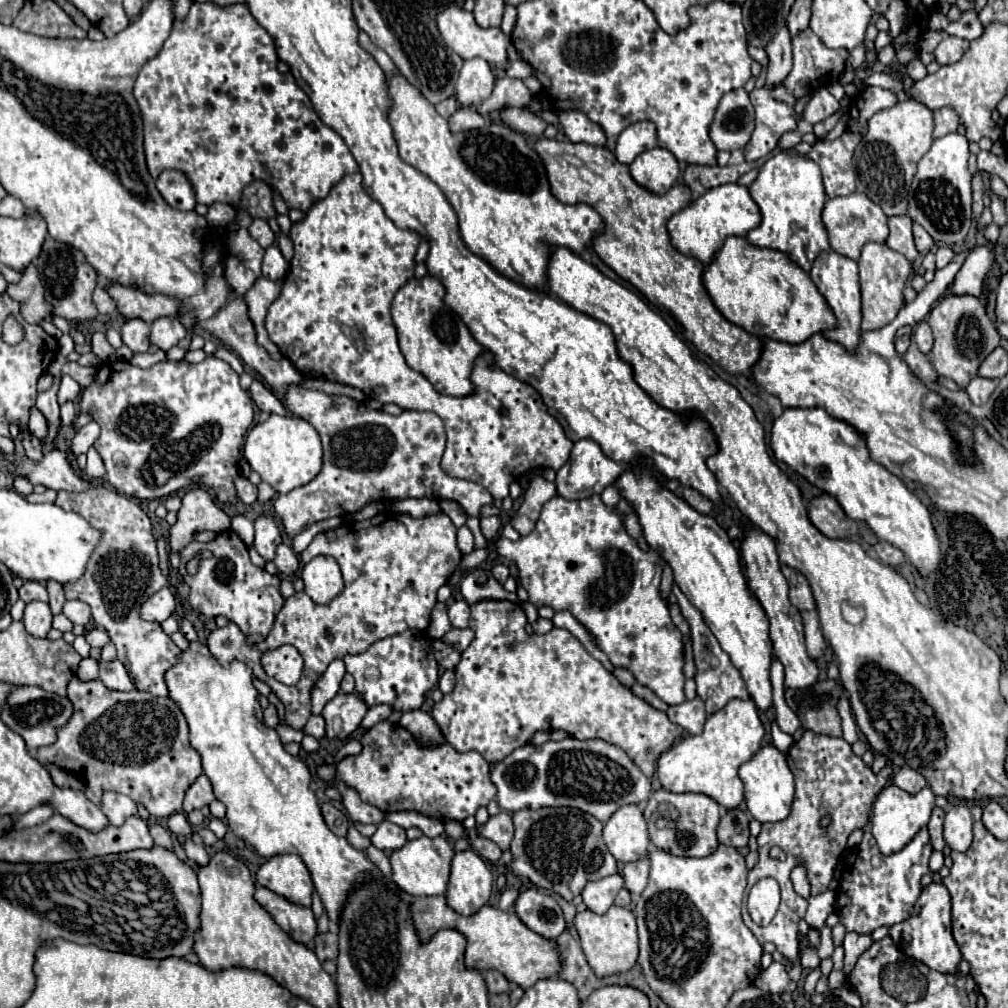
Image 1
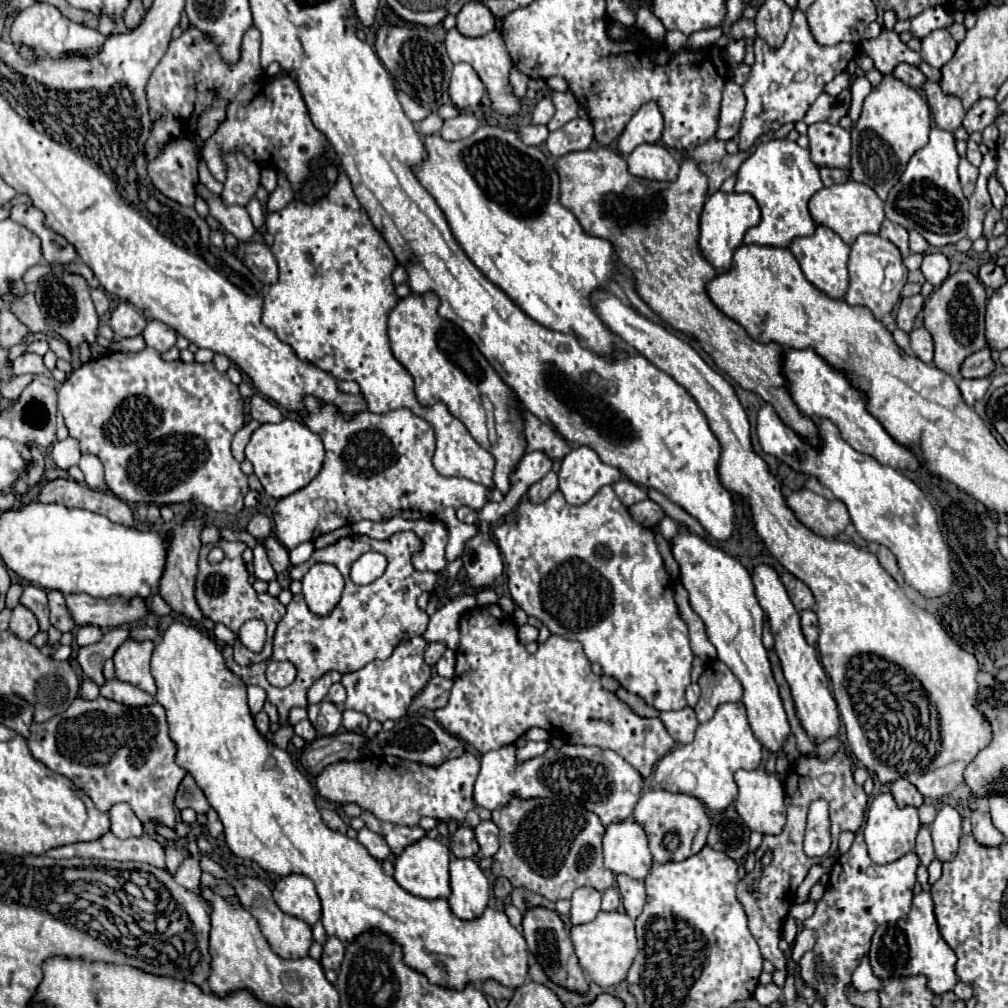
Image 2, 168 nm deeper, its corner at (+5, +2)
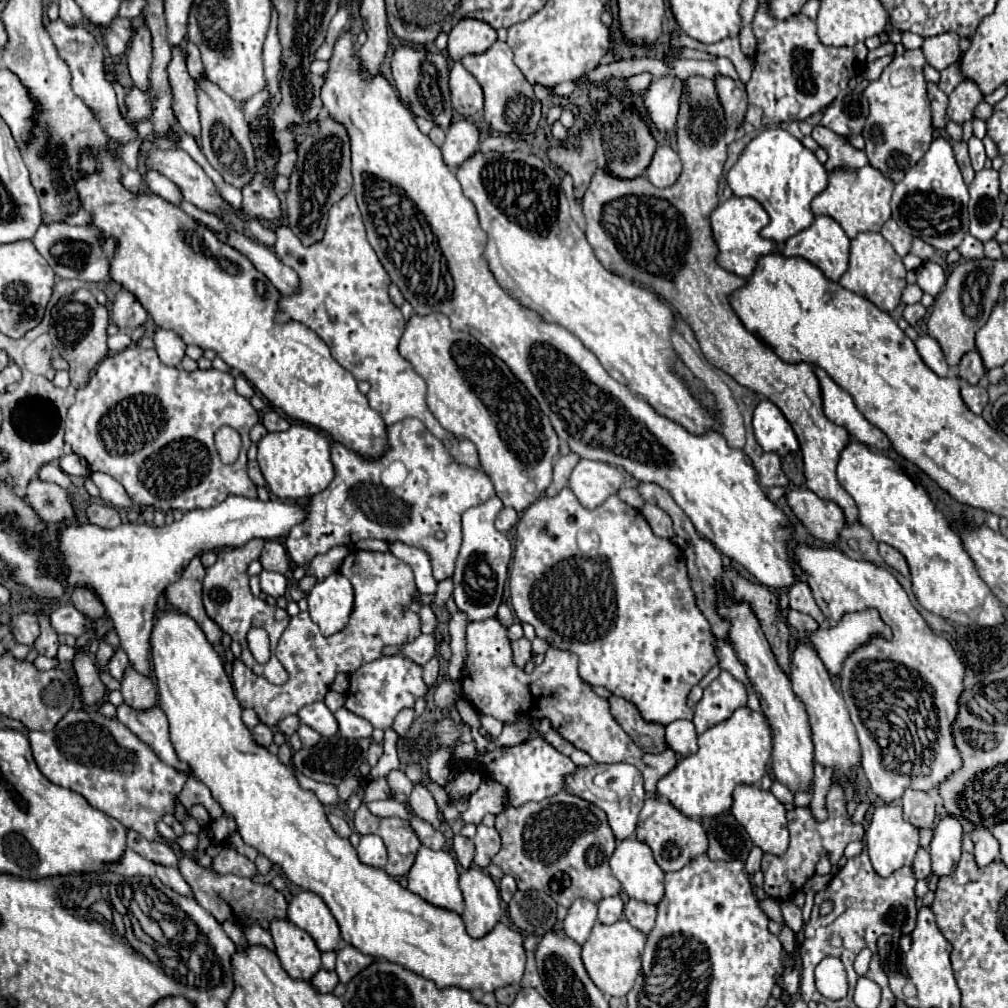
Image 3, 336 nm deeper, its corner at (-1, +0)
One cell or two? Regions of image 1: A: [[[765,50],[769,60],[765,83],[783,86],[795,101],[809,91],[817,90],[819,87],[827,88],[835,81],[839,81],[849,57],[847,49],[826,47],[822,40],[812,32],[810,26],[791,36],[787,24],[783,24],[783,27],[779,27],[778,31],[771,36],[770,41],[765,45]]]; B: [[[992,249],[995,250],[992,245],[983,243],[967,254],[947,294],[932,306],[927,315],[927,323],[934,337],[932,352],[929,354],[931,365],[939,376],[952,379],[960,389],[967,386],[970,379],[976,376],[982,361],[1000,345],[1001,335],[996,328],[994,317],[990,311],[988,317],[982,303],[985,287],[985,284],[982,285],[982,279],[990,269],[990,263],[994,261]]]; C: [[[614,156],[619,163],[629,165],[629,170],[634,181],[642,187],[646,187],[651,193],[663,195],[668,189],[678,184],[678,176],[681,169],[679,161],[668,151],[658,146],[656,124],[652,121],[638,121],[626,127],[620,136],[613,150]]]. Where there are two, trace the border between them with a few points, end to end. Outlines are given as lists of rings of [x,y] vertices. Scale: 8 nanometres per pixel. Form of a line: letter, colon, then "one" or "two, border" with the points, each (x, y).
A: two, border (791, 36), (792, 64), (789, 72), (777, 84)
B: two, border (947, 292), (968, 293), (981, 297)
C: two, border (657, 146), (644, 150), (629, 166)

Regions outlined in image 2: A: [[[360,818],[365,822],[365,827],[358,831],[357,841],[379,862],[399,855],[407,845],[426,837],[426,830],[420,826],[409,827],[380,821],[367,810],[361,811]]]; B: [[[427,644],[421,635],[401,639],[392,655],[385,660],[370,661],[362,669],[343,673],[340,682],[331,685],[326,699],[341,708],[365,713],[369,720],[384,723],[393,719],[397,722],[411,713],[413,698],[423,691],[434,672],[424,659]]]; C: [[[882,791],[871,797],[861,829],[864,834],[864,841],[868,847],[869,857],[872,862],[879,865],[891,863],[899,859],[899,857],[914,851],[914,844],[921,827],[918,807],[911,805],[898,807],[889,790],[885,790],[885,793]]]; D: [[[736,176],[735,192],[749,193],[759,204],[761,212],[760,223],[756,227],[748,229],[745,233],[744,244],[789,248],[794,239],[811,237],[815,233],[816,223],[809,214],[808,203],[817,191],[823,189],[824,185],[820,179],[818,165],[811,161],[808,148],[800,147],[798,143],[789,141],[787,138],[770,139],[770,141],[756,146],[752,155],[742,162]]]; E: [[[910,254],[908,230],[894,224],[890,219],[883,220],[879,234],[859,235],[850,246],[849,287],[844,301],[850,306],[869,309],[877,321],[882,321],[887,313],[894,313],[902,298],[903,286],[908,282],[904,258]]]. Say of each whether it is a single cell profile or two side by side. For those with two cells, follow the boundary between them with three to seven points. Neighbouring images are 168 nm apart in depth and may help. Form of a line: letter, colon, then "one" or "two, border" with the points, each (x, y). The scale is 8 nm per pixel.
A: two, border (365, 827), (379, 832), (385, 838), (392, 856)
B: two, border (340, 681), (345, 690), (342, 706)
C: one
D: one
E: two, border (878, 234), (888, 239), (904, 257)

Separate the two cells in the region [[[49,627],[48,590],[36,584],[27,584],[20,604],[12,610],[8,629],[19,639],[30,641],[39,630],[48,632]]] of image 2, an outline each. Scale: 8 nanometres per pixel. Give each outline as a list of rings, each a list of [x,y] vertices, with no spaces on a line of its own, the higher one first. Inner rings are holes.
[[[36,584],[24,586],[20,605],[27,607],[39,623],[40,630],[48,632],[50,627],[50,611],[48,609],[48,590]]]
[[[17,604],[12,610],[9,628],[14,635],[25,641],[30,641],[40,630],[37,617],[24,605]]]

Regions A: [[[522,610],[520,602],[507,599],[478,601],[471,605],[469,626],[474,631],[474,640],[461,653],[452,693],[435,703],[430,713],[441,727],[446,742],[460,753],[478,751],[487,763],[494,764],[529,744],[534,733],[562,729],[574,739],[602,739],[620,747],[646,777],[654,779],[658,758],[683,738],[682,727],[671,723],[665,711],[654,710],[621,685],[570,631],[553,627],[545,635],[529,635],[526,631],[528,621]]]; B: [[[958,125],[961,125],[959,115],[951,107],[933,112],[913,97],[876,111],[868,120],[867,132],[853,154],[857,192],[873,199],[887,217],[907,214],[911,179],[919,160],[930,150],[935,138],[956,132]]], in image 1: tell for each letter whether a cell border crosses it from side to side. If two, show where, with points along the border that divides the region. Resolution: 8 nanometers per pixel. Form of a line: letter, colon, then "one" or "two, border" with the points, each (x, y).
A: one
B: two, border (933, 112), (932, 134), (935, 137)

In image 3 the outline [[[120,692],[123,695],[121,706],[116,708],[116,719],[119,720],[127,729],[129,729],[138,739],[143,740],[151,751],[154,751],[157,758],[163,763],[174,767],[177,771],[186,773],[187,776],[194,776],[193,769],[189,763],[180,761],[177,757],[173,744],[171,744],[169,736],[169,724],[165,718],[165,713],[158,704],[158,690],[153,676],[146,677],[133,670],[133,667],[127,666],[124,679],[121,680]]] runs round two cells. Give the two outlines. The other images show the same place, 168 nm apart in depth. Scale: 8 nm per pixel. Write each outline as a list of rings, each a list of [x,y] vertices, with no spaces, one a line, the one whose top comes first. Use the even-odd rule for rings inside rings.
[[[127,666],[120,692],[123,702],[137,711],[145,711],[158,704],[158,690],[153,676],[146,677]]]
[[[122,704],[116,708],[116,719],[138,736],[138,739],[143,740],[163,763],[186,773],[187,776],[194,776],[189,763],[180,761],[177,757],[170,741],[169,724],[161,707],[156,705],[145,711],[137,711],[129,705]]]

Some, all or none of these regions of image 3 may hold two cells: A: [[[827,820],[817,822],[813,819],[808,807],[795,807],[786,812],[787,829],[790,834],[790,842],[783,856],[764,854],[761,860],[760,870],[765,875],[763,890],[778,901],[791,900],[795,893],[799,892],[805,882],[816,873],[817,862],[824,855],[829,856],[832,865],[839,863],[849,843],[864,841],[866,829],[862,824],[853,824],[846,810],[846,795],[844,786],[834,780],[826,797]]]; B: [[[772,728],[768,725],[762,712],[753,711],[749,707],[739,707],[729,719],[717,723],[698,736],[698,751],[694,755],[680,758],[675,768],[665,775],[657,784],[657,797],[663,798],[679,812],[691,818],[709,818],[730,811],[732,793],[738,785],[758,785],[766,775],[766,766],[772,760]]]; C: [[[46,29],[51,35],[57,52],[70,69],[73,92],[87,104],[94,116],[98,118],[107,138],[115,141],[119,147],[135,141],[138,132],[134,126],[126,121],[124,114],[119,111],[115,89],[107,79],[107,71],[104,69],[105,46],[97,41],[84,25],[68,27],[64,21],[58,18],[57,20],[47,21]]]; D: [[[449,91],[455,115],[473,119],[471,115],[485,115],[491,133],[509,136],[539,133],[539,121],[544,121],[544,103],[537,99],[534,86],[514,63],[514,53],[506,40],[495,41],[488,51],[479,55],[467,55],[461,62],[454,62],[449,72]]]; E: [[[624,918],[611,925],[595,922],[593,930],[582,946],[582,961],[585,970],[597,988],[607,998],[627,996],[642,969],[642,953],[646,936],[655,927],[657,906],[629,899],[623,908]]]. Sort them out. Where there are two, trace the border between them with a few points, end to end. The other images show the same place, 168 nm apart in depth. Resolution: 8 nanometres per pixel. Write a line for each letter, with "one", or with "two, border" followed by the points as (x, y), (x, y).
A: one
B: one
C: one
D: two, border (461, 62), (462, 66), (478, 82), (482, 90), (482, 113)
E: two, border (624, 919), (635, 927), (646, 935)

